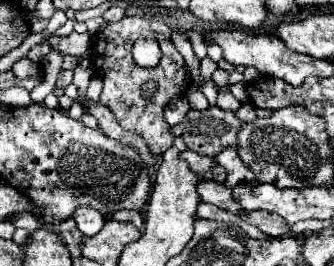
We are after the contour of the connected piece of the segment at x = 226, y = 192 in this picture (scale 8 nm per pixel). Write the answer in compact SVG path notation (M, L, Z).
M201 181L197 185L197 191L201 195L201 199L205 203L211 203L211 205L217 205L219 209L225 209L225 211L231 211L235 215L243 215L247 211L243 211L243 207L239 207L239 201L231 195L231 189L227 189L225 185L221 183L215 183L215 181Z

